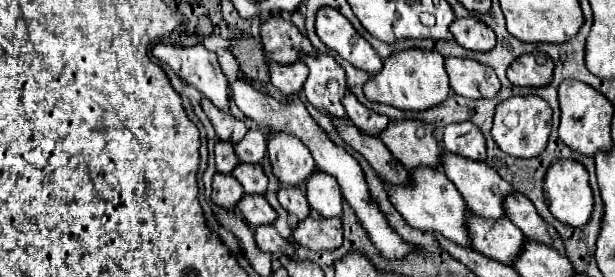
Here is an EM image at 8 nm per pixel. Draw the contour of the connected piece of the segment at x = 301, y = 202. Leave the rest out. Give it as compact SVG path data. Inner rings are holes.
M280 184L278 200L290 214L296 214L300 220L304 220L310 214L308 200L302 188L288 188L288 184Z

